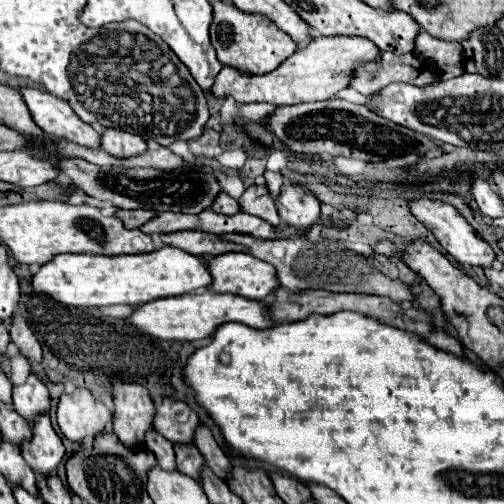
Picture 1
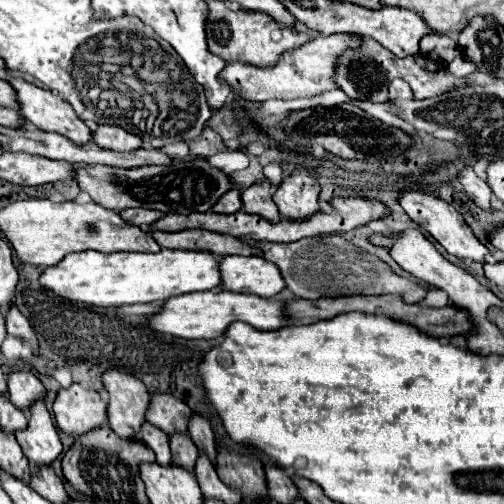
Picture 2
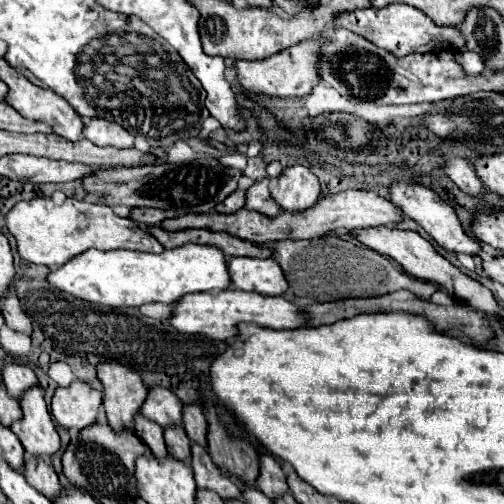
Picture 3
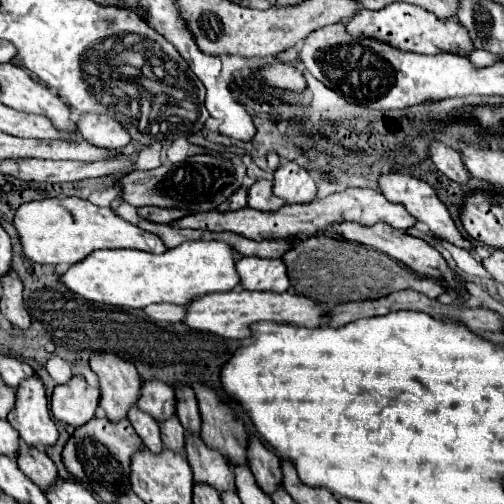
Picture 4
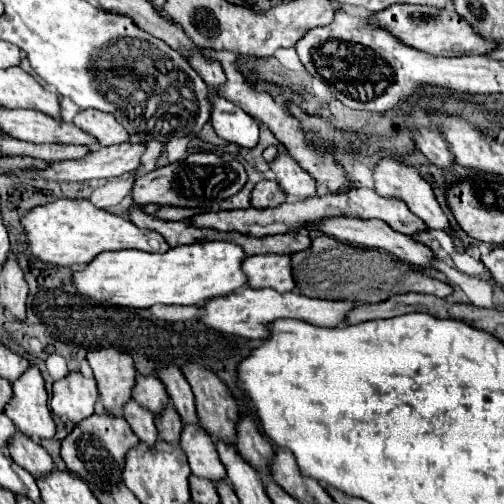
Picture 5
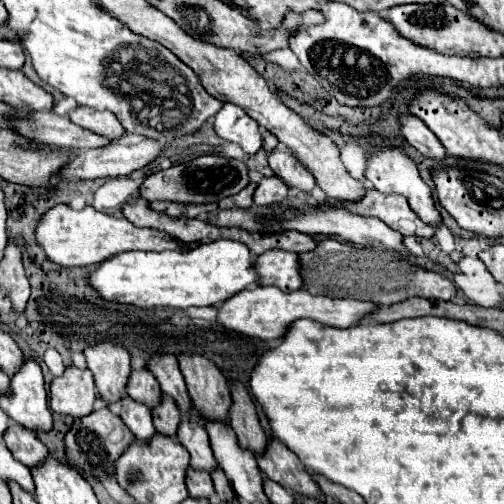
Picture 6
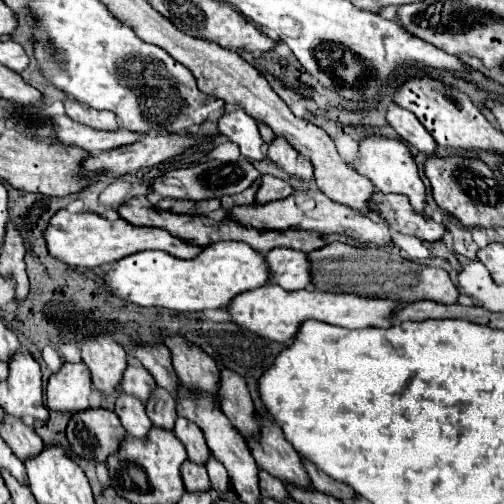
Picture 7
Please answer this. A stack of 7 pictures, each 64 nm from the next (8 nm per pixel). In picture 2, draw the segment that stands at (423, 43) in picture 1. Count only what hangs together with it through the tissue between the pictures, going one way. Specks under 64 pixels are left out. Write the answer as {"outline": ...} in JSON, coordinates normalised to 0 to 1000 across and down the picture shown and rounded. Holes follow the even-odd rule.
{"outline":[[[849,67],[833,79],[833,103],[837,103],[837,111],[849,111],[849,115],[889,127],[913,107],[913,95],[909,95],[905,79],[897,79],[893,71]]]}

